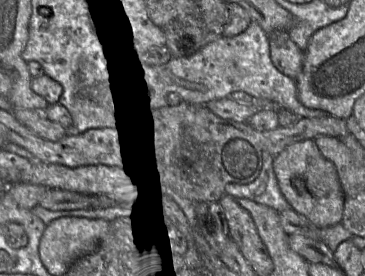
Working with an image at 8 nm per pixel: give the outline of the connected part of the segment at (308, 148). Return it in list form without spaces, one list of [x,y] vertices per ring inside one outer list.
[[[305,139],[287,146],[273,160],[279,188],[292,209],[322,229],[341,222],[344,193],[334,164],[318,149],[314,139]]]

